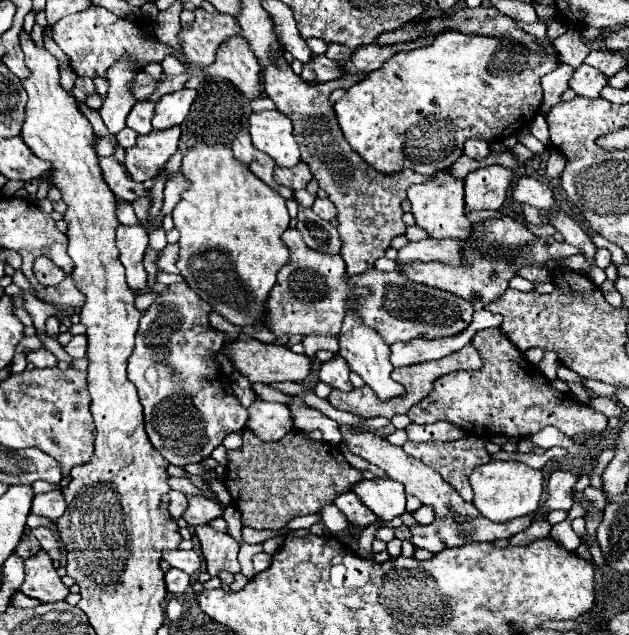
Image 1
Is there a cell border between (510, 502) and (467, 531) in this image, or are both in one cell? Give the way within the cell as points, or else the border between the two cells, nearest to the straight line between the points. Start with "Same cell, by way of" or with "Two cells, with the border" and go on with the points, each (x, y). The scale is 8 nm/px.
Two cells, with the border (481, 515), (488, 520), (492, 520), (492, 522), (506, 523), (510, 520), (530, 515), (538, 510)

